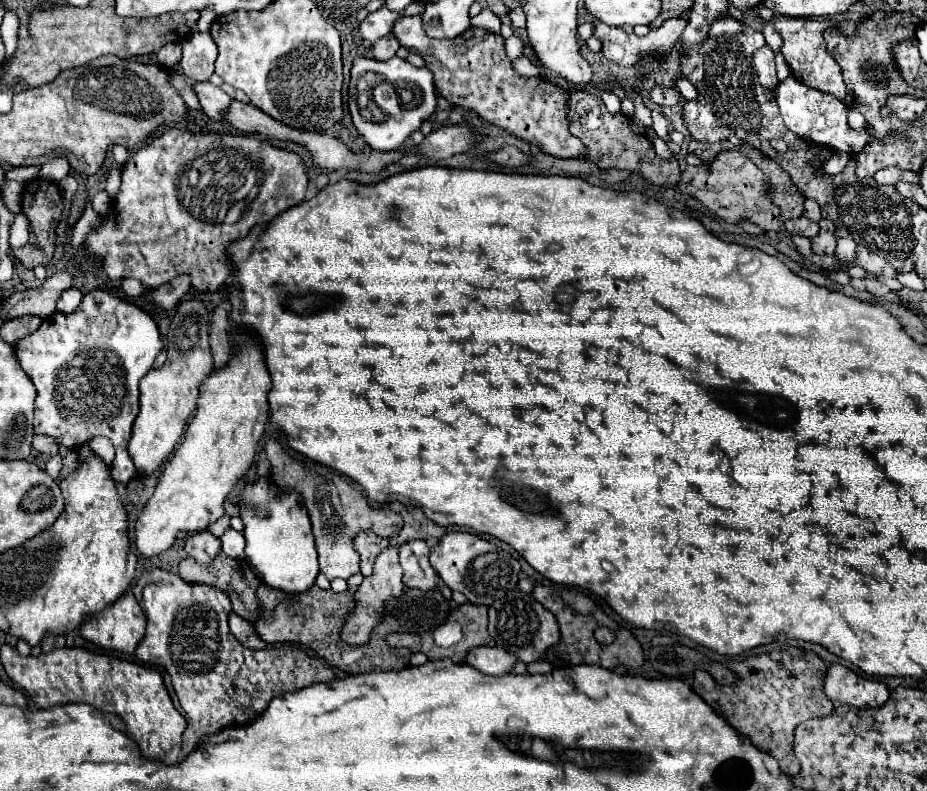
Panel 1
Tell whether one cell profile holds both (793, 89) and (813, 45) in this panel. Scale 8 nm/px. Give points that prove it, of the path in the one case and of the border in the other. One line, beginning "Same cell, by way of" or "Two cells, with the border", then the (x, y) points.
Two cells, with the border (792, 75), (797, 80), (803, 82), (803, 84), (815, 88), (815, 90), (820, 90), (825, 94), (832, 94), (835, 98), (843, 101)

